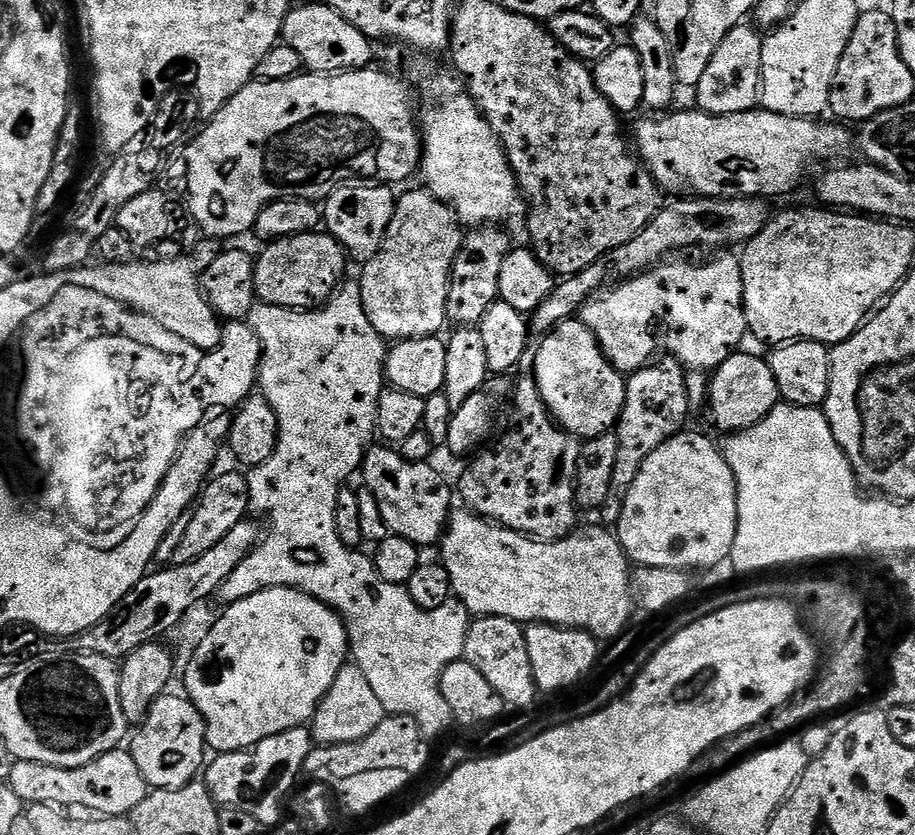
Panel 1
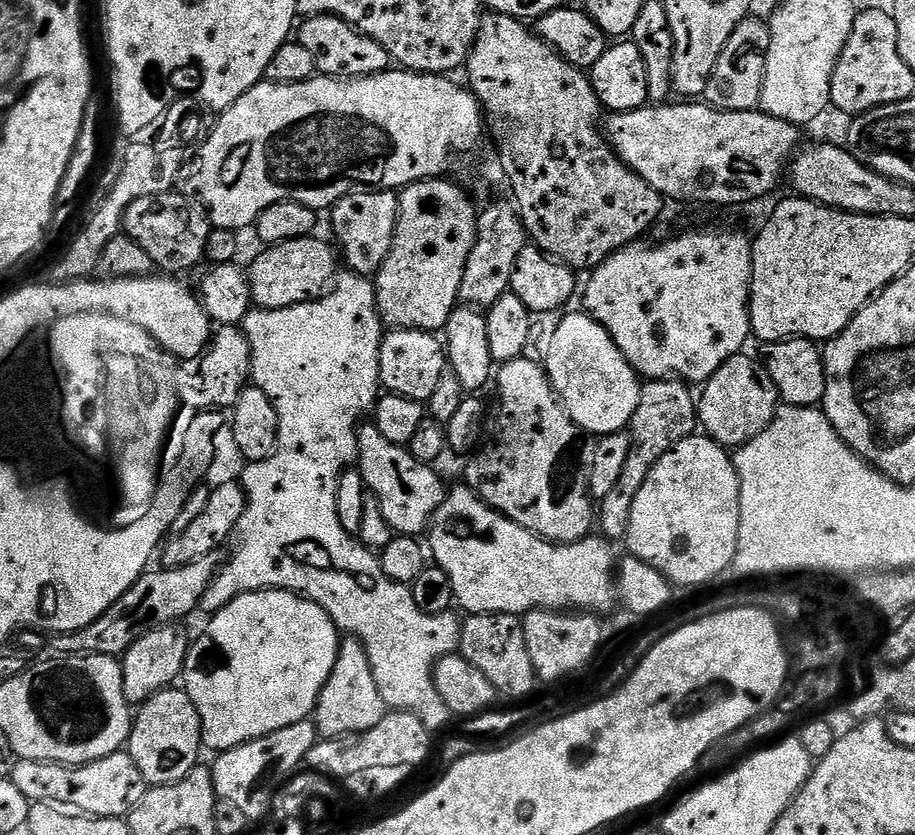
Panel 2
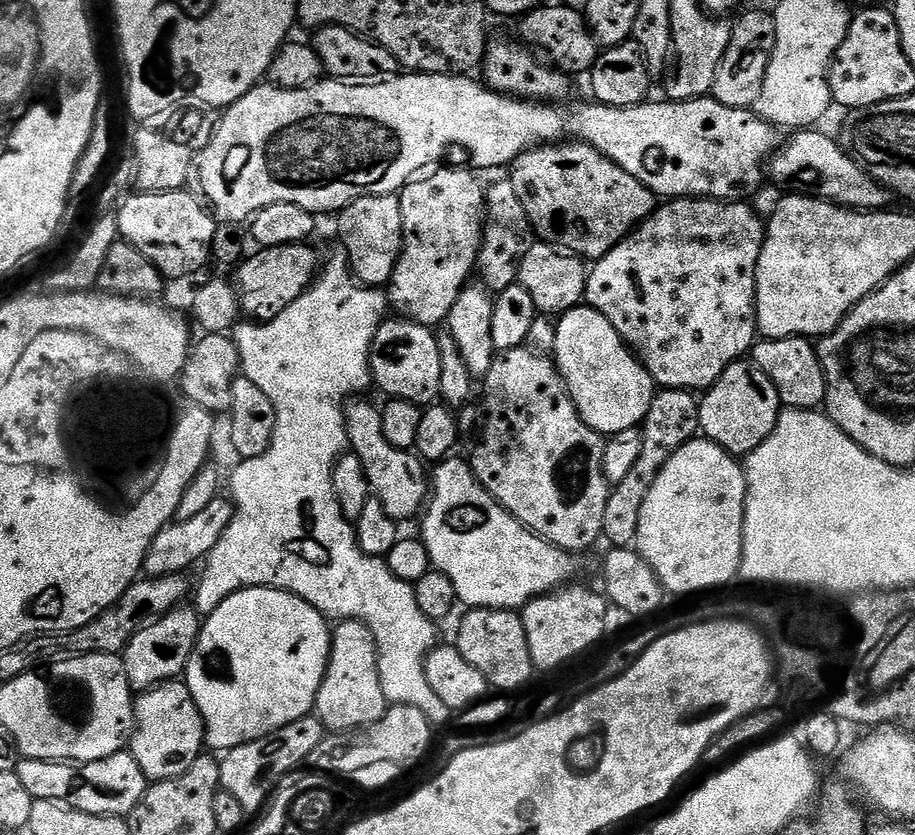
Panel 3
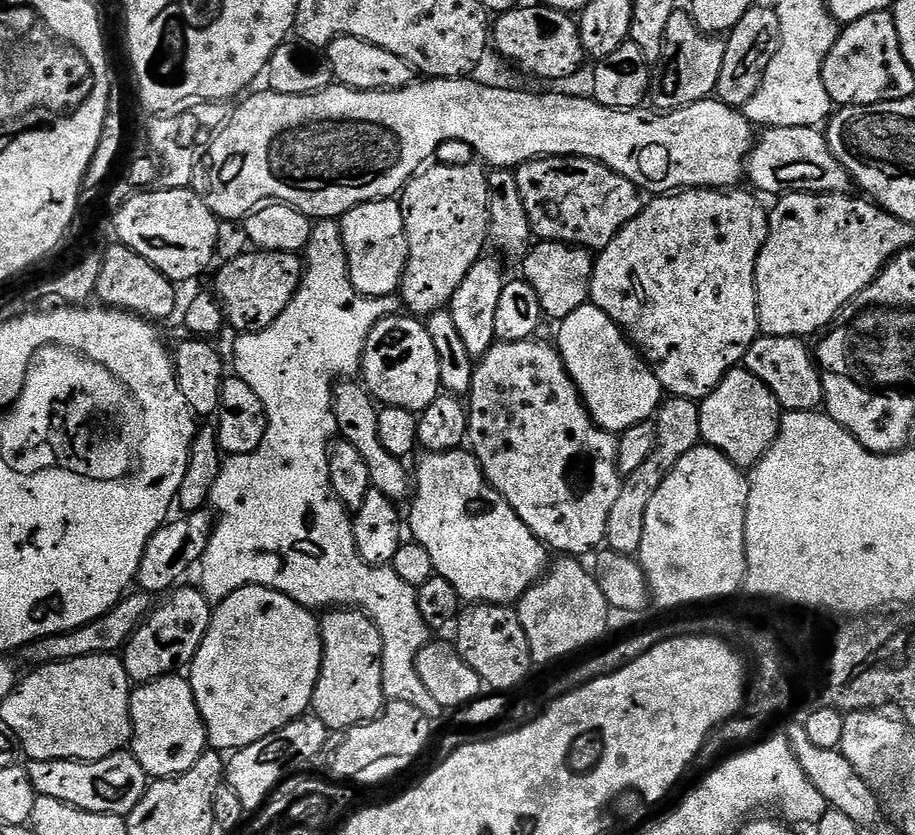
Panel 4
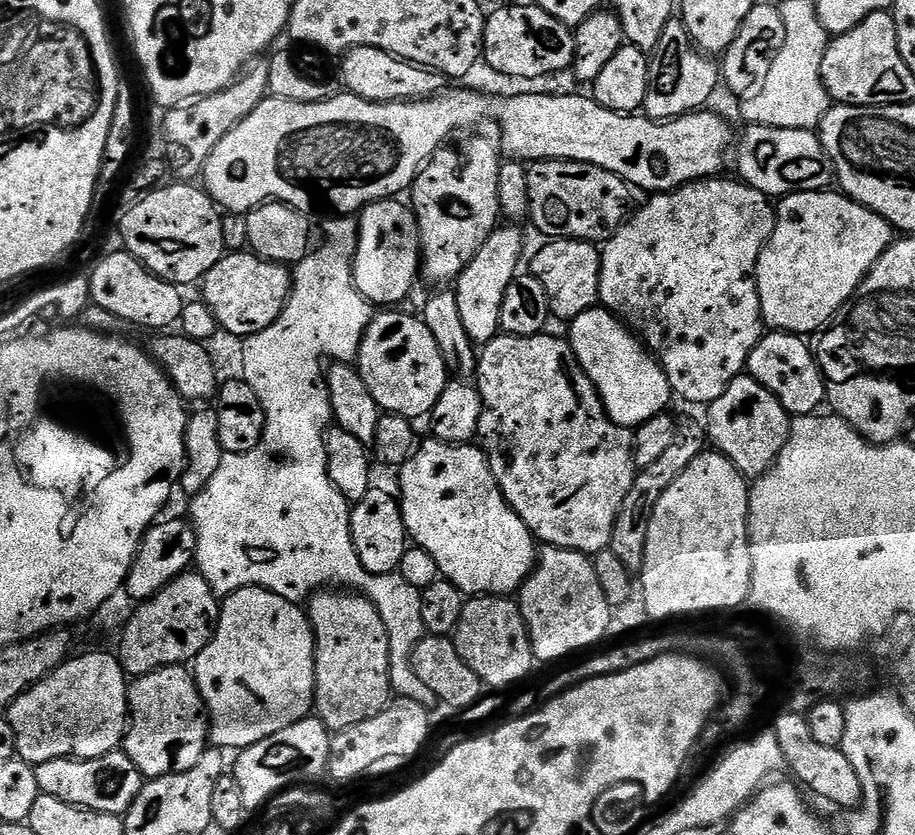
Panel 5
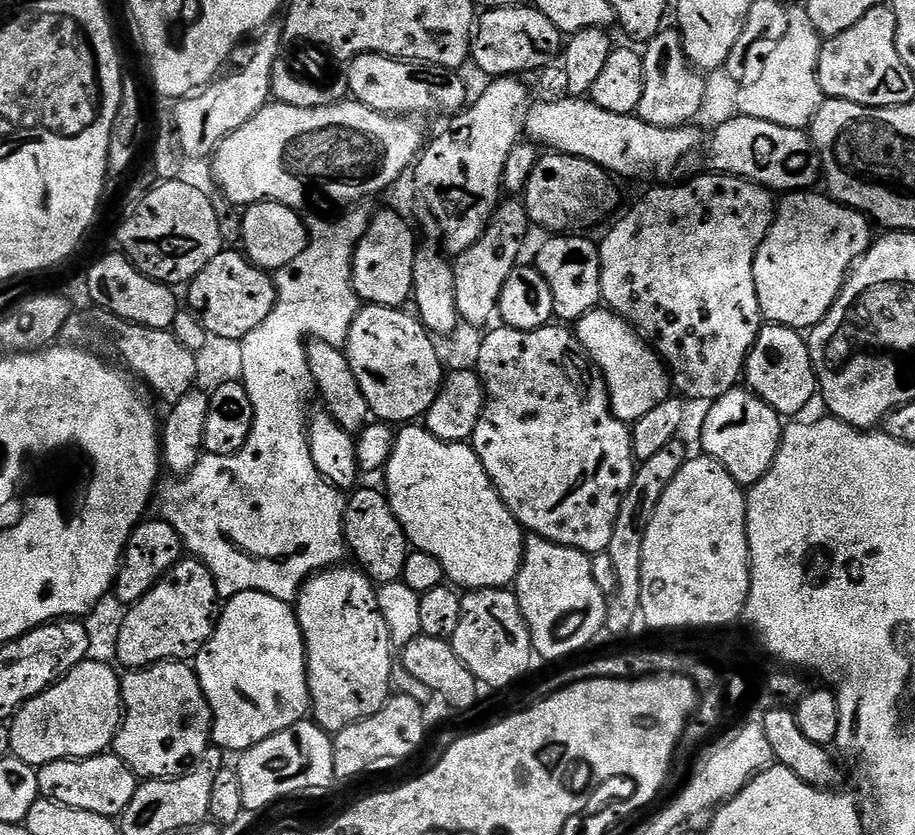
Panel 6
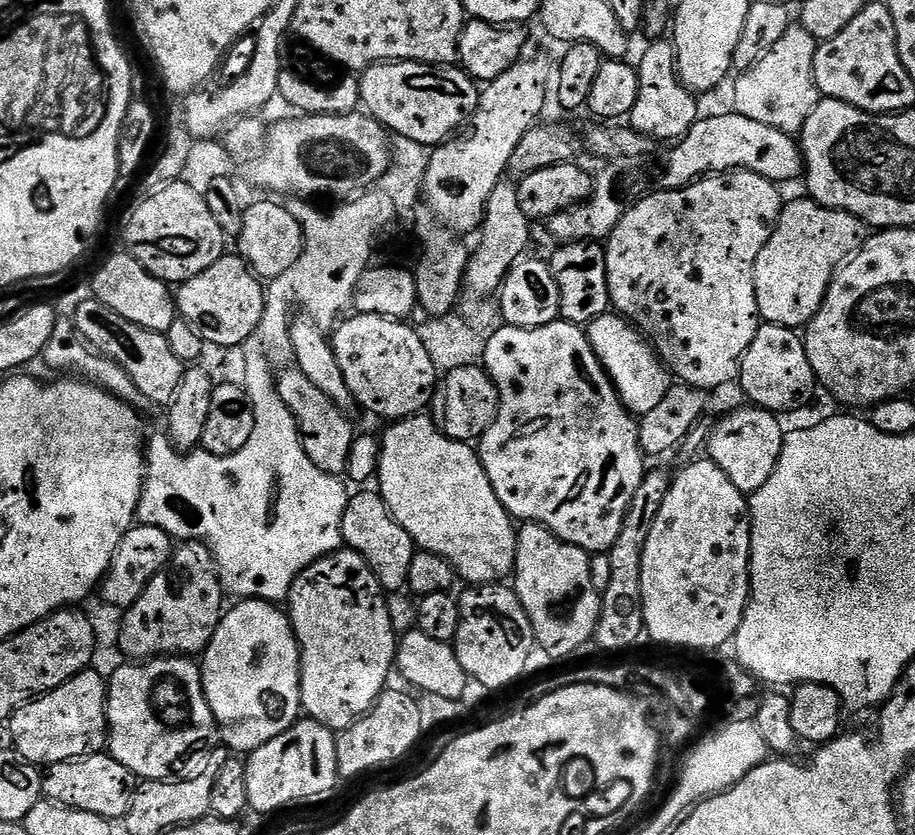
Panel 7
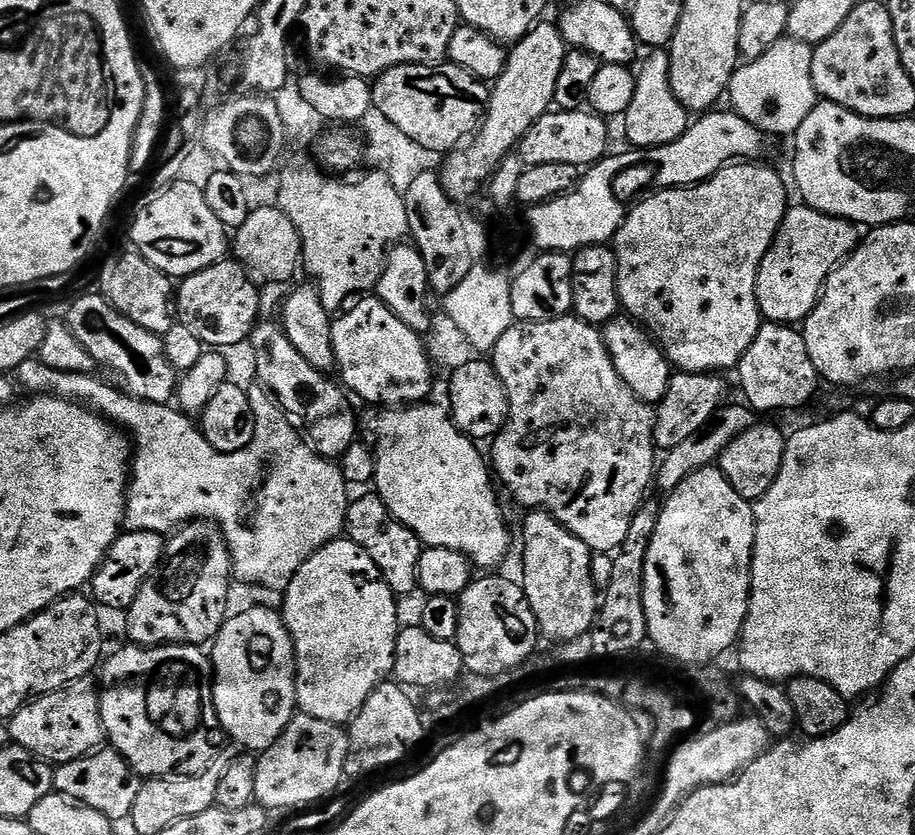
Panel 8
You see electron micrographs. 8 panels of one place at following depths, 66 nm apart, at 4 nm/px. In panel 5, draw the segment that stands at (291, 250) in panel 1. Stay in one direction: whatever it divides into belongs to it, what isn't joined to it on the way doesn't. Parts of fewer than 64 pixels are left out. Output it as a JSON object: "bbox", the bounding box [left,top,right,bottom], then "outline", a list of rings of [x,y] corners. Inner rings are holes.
{"bbox":[202,250,292,338],"outline":[[[232,250],[207,272],[202,281],[202,287],[204,287],[202,299],[214,314],[217,325],[223,331],[225,328],[232,336],[247,338],[266,330],[266,326],[273,324],[282,314],[288,296],[292,292],[292,272],[285,265],[275,264],[273,260],[264,260],[251,250]]]}

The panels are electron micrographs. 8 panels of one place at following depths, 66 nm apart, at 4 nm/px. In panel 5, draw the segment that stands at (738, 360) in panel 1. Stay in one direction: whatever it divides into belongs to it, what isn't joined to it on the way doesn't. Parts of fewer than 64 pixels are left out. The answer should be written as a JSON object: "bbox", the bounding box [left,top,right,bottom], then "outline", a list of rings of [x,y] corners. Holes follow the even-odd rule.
{"bbox":[706,374,792,478],"outline":[[[747,374],[734,377],[722,396],[707,405],[706,412],[706,436],[711,447],[727,456],[745,478],[759,478],[775,464],[792,428],[792,420],[782,402]]]}

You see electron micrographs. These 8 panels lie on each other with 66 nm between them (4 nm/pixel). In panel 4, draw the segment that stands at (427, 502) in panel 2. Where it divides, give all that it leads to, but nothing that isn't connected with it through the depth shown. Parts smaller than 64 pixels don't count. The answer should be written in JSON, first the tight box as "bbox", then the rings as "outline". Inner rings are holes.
{"bbox":[332,378,410,502],"outline":[[[352,378],[345,379],[335,385],[332,394],[332,413],[336,419],[337,433],[350,446],[362,454],[362,462],[366,462],[366,470],[370,470],[370,482],[383,496],[387,496],[393,502],[400,502],[400,499],[407,497],[410,492],[410,472],[404,469],[405,461],[399,456],[390,455],[382,446],[378,438],[378,411],[377,401],[363,383]]]}

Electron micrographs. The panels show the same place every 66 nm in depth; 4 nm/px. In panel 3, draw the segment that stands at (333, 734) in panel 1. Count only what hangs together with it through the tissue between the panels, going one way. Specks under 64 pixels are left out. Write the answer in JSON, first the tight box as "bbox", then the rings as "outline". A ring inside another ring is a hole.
{"bbox":[314,620,390,732],"outline":[[[341,620],[331,629],[332,649],[328,655],[328,669],[316,695],[314,715],[332,732],[363,730],[381,720],[390,707],[384,697],[378,674],[378,654],[374,634],[357,620]]]}

